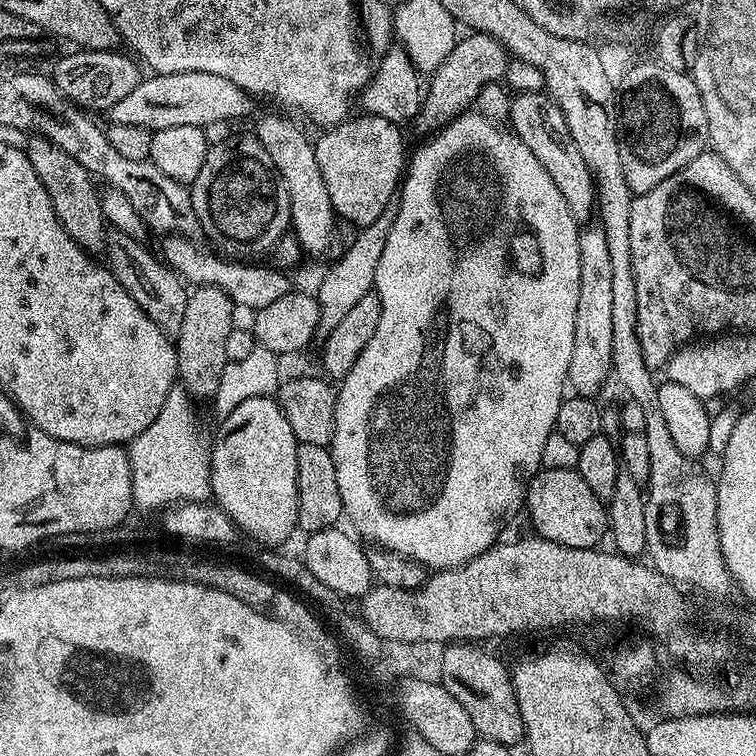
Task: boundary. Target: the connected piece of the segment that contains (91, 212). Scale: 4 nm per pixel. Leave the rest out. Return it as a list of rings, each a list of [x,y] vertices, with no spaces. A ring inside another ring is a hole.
[[[36,134],[29,140],[32,141],[26,144],[28,161],[30,166],[34,166],[34,174],[38,174],[42,186],[46,186],[46,194],[50,194],[58,222],[82,251],[93,258],[99,257],[104,252],[110,228],[102,214],[101,193],[96,192],[97,181],[93,173],[87,172],[77,160],[50,143],[44,135]]]

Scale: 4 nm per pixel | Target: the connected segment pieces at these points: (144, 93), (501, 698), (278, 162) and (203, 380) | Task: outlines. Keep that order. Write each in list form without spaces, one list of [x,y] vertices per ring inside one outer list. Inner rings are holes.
[[[161,72],[145,75],[126,94],[126,98],[114,102],[106,113],[108,124],[142,126],[149,132],[170,130],[170,126],[198,126],[207,129],[208,124],[220,124],[223,120],[240,120],[252,112],[252,93],[234,86],[228,78],[218,74],[193,72]]]
[[[453,642],[447,645],[440,683],[470,714],[474,730],[483,739],[515,746],[524,740],[524,723],[518,710],[518,698],[514,694],[512,673],[509,665],[504,665],[484,648],[487,647],[476,642]]]
[[[264,116],[256,124],[254,135],[258,142],[270,154],[274,166],[282,178],[290,198],[290,214],[292,215],[291,231],[297,243],[300,244],[301,253],[308,256],[324,256],[332,244],[332,235],[336,232],[338,217],[332,209],[330,193],[326,190],[326,182],[322,178],[322,170],[318,170],[318,158],[313,141],[300,128],[295,128],[289,117]]]
[[[200,286],[189,295],[186,302],[186,314],[182,318],[182,326],[175,337],[176,357],[178,358],[179,383],[189,397],[204,400],[215,397],[218,386],[222,382],[222,370],[226,370],[229,359],[226,354],[226,338],[230,338],[234,321],[232,321],[234,305],[222,290],[215,286]]]

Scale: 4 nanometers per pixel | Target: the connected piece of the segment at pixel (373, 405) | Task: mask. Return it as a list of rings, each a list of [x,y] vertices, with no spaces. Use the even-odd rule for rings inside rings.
[[[468,110],[457,116],[455,120],[449,120],[443,128],[433,131],[429,135],[432,137],[413,156],[411,153],[406,164],[406,171],[402,177],[402,183],[398,189],[398,203],[394,208],[396,217],[390,226],[390,234],[386,238],[386,247],[382,250],[382,258],[378,261],[378,270],[376,271],[377,281],[388,280],[388,288],[379,289],[378,292],[380,305],[382,306],[382,318],[378,318],[378,330],[374,330],[374,338],[370,338],[370,342],[366,342],[366,350],[362,350],[362,354],[358,354],[358,362],[354,362],[350,374],[346,374],[344,379],[339,381],[336,394],[334,434],[332,435],[330,451],[338,470],[338,494],[342,494],[342,506],[344,507],[346,520],[353,524],[351,527],[357,537],[363,538],[365,541],[372,540],[368,542],[382,548],[389,548],[390,551],[403,556],[409,556],[432,570],[457,568],[466,562],[470,562],[478,554],[482,554],[497,543],[499,536],[496,535],[503,530],[504,523],[519,508],[521,511],[525,507],[528,483],[542,468],[542,446],[546,443],[546,438],[550,438],[550,434],[556,427],[558,406],[564,401],[566,395],[570,354],[574,351],[574,310],[578,310],[578,254],[580,253],[578,238],[581,229],[578,227],[578,221],[570,214],[570,206],[566,206],[566,198],[562,198],[558,186],[554,186],[550,174],[546,174],[546,166],[542,166],[542,162],[538,162],[538,158],[534,158],[530,146],[526,146],[526,142],[522,142],[522,138],[517,136],[515,132],[511,130],[503,132],[500,128],[503,127],[497,121],[488,119],[484,113]]]

